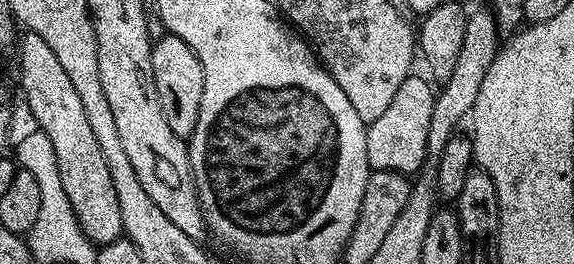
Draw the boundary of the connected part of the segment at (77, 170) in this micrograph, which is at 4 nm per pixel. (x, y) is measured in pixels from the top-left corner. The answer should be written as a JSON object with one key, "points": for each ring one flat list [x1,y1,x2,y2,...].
{"points":[[24,31,17,40,19,52,19,84,27,95,27,108,36,120,38,131,44,132,53,142,53,154,57,154,57,170,61,174,61,187,65,190,65,198,69,198,69,206,73,206,73,214,81,226,81,230,97,246,102,246,120,239,124,235,121,222,121,206,117,202,117,190,113,190,113,177,109,175,109,166,105,166,105,158,101,155,101,146,97,146,97,137,89,126,85,110,81,106,81,98,69,74,65,74,61,62,57,62,53,50,37,34]]}

